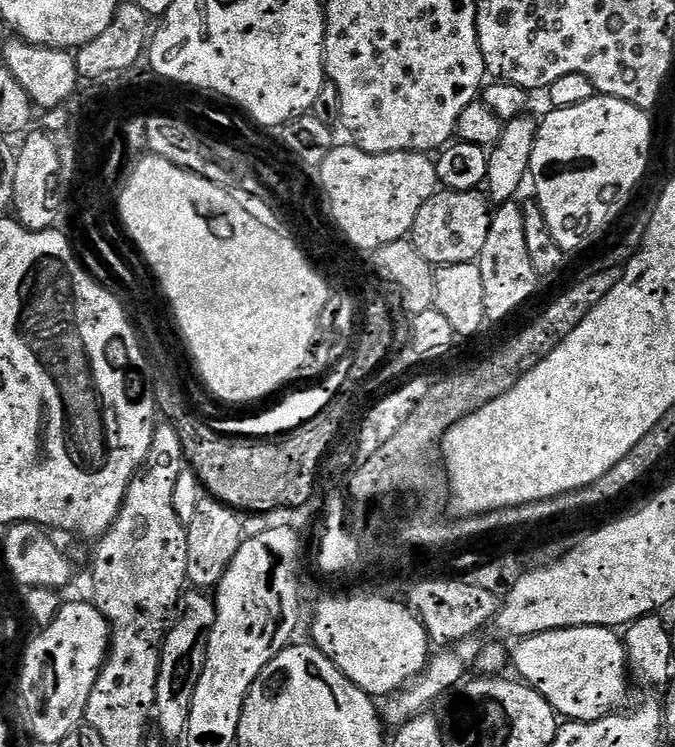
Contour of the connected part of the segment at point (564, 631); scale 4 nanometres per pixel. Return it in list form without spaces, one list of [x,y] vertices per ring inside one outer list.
[[[588,624],[584,628],[555,628],[549,632],[539,632],[533,636],[525,636],[519,641],[520,644],[516,648],[516,672],[523,683],[531,684],[534,690],[538,690],[538,694],[542,694],[542,698],[546,698],[546,702],[550,702],[550,706],[565,721],[585,720],[586,722],[594,722],[600,720],[604,716],[611,716],[613,712],[621,707],[620,704],[628,696],[628,680],[630,684],[630,669],[628,667],[628,654],[624,649],[623,639],[617,635],[611,628],[596,628],[593,624]]]

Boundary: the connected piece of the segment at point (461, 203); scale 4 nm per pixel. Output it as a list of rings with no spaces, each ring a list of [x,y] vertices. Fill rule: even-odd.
[[[437,191],[424,203],[422,210],[418,210],[410,239],[428,264],[471,264],[479,261],[482,246],[486,246],[486,234],[490,234],[493,211],[493,205],[483,191]]]

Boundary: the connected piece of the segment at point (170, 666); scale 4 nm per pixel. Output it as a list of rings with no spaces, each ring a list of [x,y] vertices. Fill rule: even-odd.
[[[192,590],[183,597],[182,611],[178,622],[169,627],[161,650],[161,662],[156,686],[155,713],[165,720],[165,728],[180,731],[187,725],[190,706],[193,704],[194,690],[206,662],[208,635],[216,621],[216,606],[211,595],[200,590]],[[184,608],[184,613],[183,612]],[[180,620],[180,624],[179,624]]]

